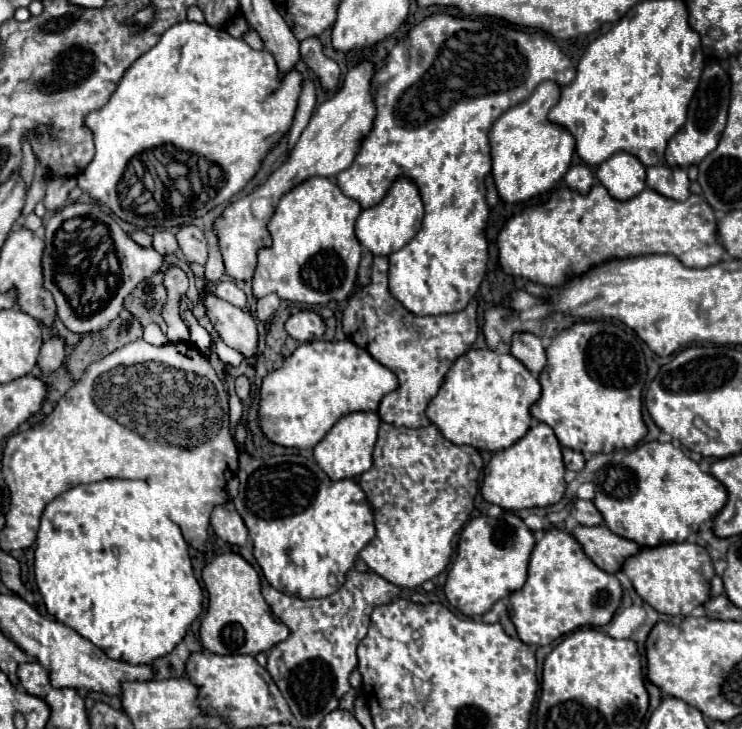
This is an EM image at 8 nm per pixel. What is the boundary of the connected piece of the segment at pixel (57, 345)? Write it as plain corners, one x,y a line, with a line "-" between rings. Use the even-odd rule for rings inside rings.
55,335
43,343
37,363
39,363
41,371
47,375
47,373
55,371
63,363
63,359
65,359
65,339

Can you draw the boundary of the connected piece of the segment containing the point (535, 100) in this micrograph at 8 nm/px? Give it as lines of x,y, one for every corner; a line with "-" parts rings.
543,81
533,95
503,113
491,127
491,157
493,157
493,177
501,199
507,203
527,201
535,195
549,191
567,173
573,153
575,137
561,125
549,121
551,107
559,101
561,87
555,81

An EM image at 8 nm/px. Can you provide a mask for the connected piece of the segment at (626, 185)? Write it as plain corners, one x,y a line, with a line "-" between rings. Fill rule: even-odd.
619,151
613,157
609,157
607,161
603,161
597,169
597,179
601,185
605,185
609,189
611,197
617,197
619,201
625,201
629,197
635,197
637,193
641,193
641,189
645,189
645,165
631,153

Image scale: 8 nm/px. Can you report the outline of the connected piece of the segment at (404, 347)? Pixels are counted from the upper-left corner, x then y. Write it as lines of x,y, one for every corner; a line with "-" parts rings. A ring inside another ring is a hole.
387,257
373,259
371,283
357,283
355,293
347,299
341,319
343,333
381,365
391,369
399,379
399,387
387,393
379,403
377,415
381,421
395,427
429,427
431,421
425,415
427,403
437,395
449,365
453,365
453,361
461,357
479,335
479,301
473,299
463,311
457,313
437,317
413,315
387,291
387,267

